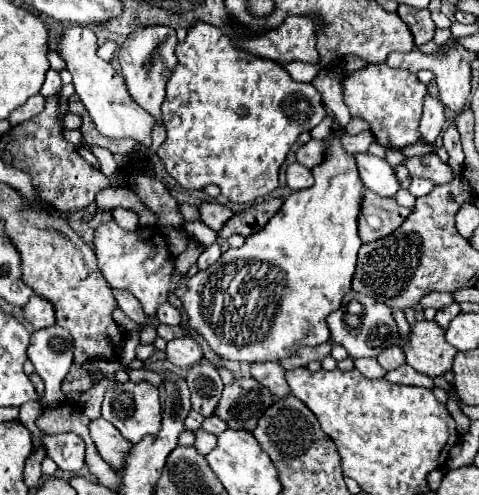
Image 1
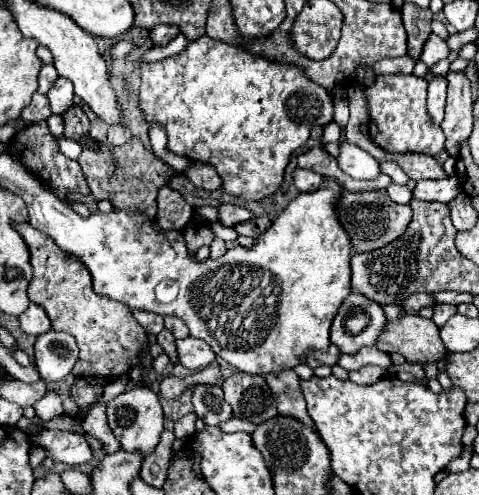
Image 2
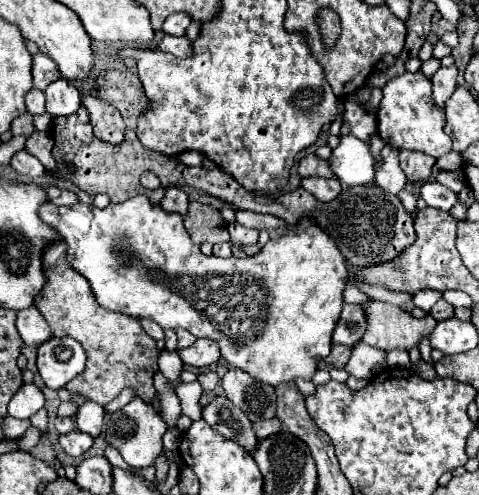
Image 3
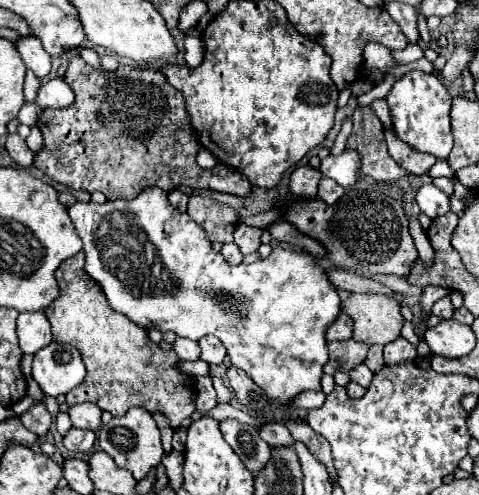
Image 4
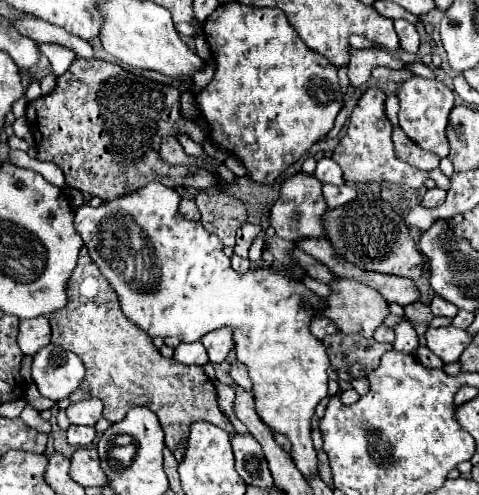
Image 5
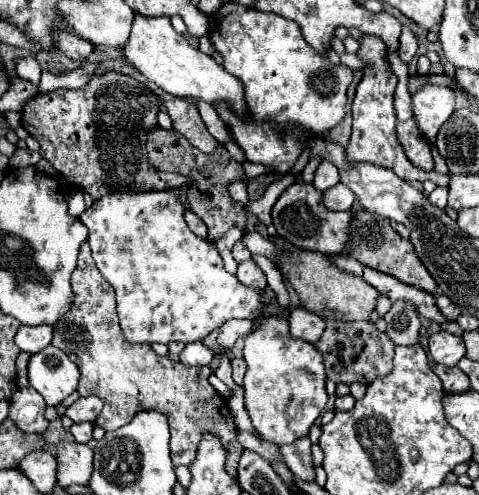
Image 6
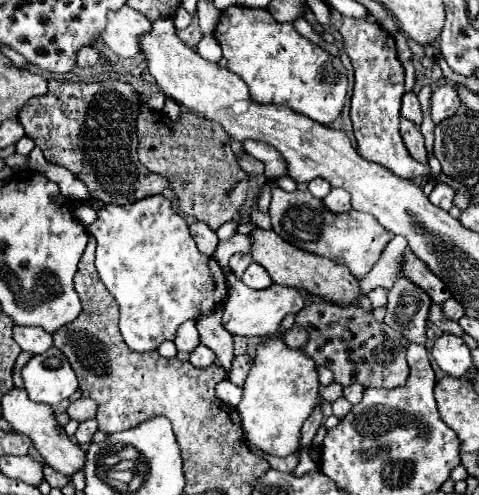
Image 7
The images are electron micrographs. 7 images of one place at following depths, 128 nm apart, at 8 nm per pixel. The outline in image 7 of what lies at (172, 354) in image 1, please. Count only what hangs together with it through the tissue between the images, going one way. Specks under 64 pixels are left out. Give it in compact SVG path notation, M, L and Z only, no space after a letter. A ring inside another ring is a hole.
M229 273L226 279L228 298L225 302L222 324L226 326L228 332L232 332L236 336L274 338L274 336L278 336L278 328L280 328L282 320L288 314L296 314L296 312L300 312L300 308L304 308L304 298L296 288L286 288L286 286L272 284L266 290L252 290L248 286L244 286L242 281L238 280L233 273Z

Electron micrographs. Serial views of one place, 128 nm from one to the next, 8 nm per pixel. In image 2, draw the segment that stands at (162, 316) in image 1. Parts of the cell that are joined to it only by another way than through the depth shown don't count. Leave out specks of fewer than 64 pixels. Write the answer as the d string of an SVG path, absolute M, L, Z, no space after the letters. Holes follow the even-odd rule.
M166 318L166 320L164 320L164 326L166 326L166 330L172 330L172 332L174 332L174 336L176 336L178 340L180 340L180 338L190 336L190 332L188 332L186 324L184 324L180 318Z

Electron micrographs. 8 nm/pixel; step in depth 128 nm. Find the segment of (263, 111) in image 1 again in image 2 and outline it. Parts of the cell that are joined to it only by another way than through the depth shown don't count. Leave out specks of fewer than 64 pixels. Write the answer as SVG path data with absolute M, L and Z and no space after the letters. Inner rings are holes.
M200 36L188 42L186 50L160 62L140 66L140 110L148 126L160 124L168 134L168 150L194 162L206 162L216 168L224 190L246 200L260 200L274 194L294 150L304 146L314 126L326 126L334 118L334 100L328 90L312 82L304 70L290 62L268 60L252 54L244 44L228 44Z

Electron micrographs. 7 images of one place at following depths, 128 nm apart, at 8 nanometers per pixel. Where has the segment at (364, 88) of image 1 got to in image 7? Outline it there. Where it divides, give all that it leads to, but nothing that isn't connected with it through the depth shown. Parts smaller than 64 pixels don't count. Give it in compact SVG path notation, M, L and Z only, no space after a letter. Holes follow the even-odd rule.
M446 84L446 86L438 86L434 92L432 92L432 120L434 124L450 118L456 114L456 110L460 108L462 100L460 100L460 94L458 90L452 86L452 84Z

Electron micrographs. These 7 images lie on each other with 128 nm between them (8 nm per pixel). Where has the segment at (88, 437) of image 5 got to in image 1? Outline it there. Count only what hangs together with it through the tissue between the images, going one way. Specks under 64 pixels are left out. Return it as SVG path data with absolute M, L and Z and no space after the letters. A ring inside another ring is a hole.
M64 432L64 434L40 434L40 442L46 448L48 456L58 464L60 470L78 472L84 466L86 444L80 436Z

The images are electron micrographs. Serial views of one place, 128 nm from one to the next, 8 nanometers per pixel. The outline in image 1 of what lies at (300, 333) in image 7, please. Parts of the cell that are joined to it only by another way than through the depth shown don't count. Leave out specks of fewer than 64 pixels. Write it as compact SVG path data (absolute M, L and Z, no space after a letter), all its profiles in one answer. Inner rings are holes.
M348 292L342 300L342 306L328 316L328 328L332 334L332 342L340 344L346 348L346 352L356 360L356 358L376 358L384 348L394 346L400 338L396 322L392 320L392 310L378 300L372 300L372 296L358 294L358 292Z

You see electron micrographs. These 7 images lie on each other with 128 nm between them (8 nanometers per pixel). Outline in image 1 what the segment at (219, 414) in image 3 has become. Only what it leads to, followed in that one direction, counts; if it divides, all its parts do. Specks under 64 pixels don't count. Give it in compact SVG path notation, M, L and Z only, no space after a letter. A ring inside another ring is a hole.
M206 360L194 364L186 376L186 382L192 394L192 410L200 412L204 418L214 416L214 410L218 408L220 394L224 388L216 368Z

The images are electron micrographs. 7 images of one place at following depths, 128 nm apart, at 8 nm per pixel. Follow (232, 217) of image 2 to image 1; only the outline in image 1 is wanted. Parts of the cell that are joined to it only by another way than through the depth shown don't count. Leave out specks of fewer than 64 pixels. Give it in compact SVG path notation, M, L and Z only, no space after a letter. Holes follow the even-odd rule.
M204 202L200 206L200 214L202 214L202 222L216 232L234 216L234 212L228 206L216 204L216 202Z

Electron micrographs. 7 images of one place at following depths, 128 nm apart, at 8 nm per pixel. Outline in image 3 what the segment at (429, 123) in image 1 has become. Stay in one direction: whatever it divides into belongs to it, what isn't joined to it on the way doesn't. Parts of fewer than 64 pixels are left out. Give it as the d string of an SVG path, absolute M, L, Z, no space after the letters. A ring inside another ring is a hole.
M452 64L448 68L440 68L434 76L432 76L432 84L434 84L434 102L438 106L444 106L444 102L448 100L448 96L452 96L452 92L456 90L456 78L458 78L458 66Z

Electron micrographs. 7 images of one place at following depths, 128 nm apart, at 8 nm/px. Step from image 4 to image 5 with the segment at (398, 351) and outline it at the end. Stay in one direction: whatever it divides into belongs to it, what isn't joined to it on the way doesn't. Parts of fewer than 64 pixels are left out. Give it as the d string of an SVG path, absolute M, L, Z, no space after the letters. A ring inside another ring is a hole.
M404 316L404 320L394 326L394 334L396 334L394 350L412 354L418 348L418 334L416 334L416 330L414 330L414 326L412 326L408 316Z

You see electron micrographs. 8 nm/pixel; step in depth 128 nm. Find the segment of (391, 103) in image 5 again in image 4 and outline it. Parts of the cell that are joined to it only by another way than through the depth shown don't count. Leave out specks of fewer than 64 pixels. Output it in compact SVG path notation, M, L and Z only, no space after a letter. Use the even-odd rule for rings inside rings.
M374 100L372 104L370 104L370 108L374 110L374 114L382 120L382 124L386 126L386 128L392 128L392 118L390 118L390 106L388 106L388 102L386 100Z

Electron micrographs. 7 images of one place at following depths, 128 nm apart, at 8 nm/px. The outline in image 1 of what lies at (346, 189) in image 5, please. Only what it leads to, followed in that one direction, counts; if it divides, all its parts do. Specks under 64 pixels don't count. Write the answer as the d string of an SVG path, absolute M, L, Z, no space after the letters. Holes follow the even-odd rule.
M296 162L296 164L288 166L286 182L292 190L304 190L304 188L310 188L314 184L314 178L312 178L312 172L308 168L304 168Z

